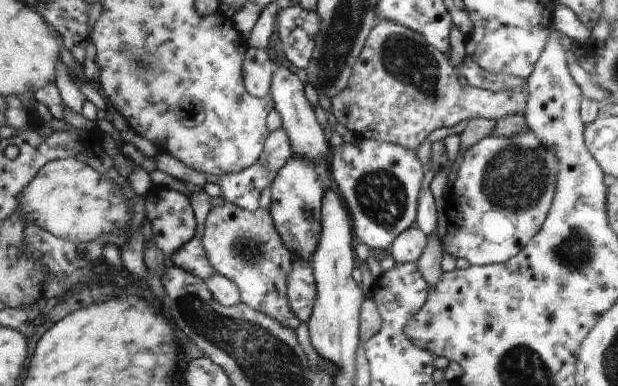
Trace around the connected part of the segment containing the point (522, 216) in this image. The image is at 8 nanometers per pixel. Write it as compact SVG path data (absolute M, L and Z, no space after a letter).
M530 130L527 133L516 136L512 135L511 137L486 136L468 148L463 154L463 161L459 164L456 178L451 182L449 190L449 202L445 213L451 232L443 236L443 248L445 251L456 259L464 258L464 260L468 260L471 265L506 263L512 256L516 256L526 246L526 243L540 230L542 223L545 221L554 196L558 165L557 156L546 145L542 144L542 141Z

